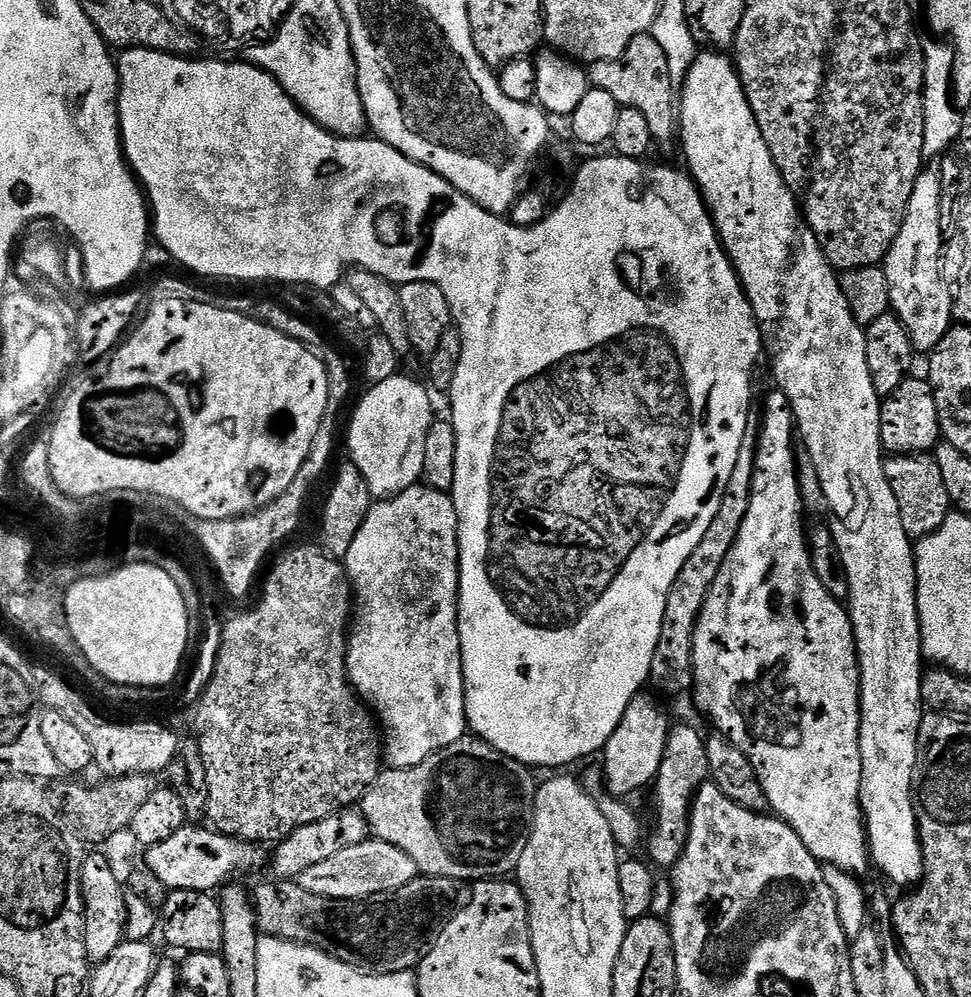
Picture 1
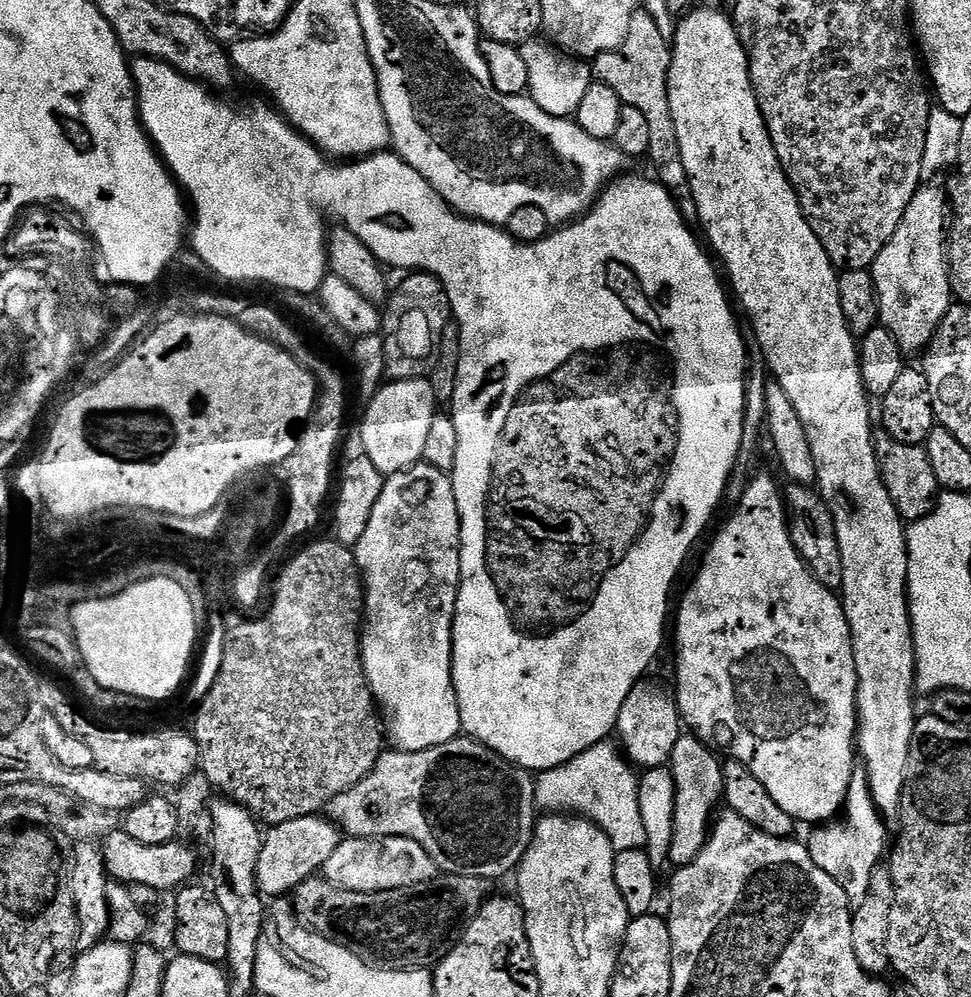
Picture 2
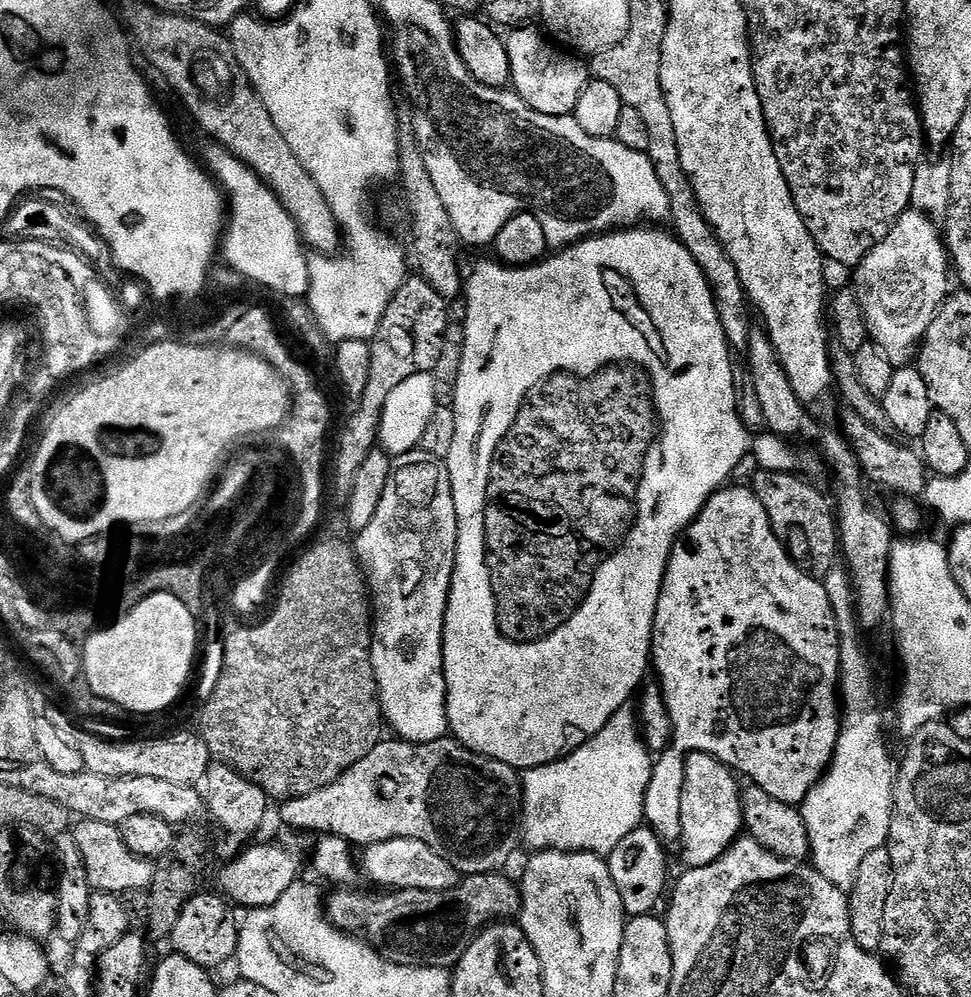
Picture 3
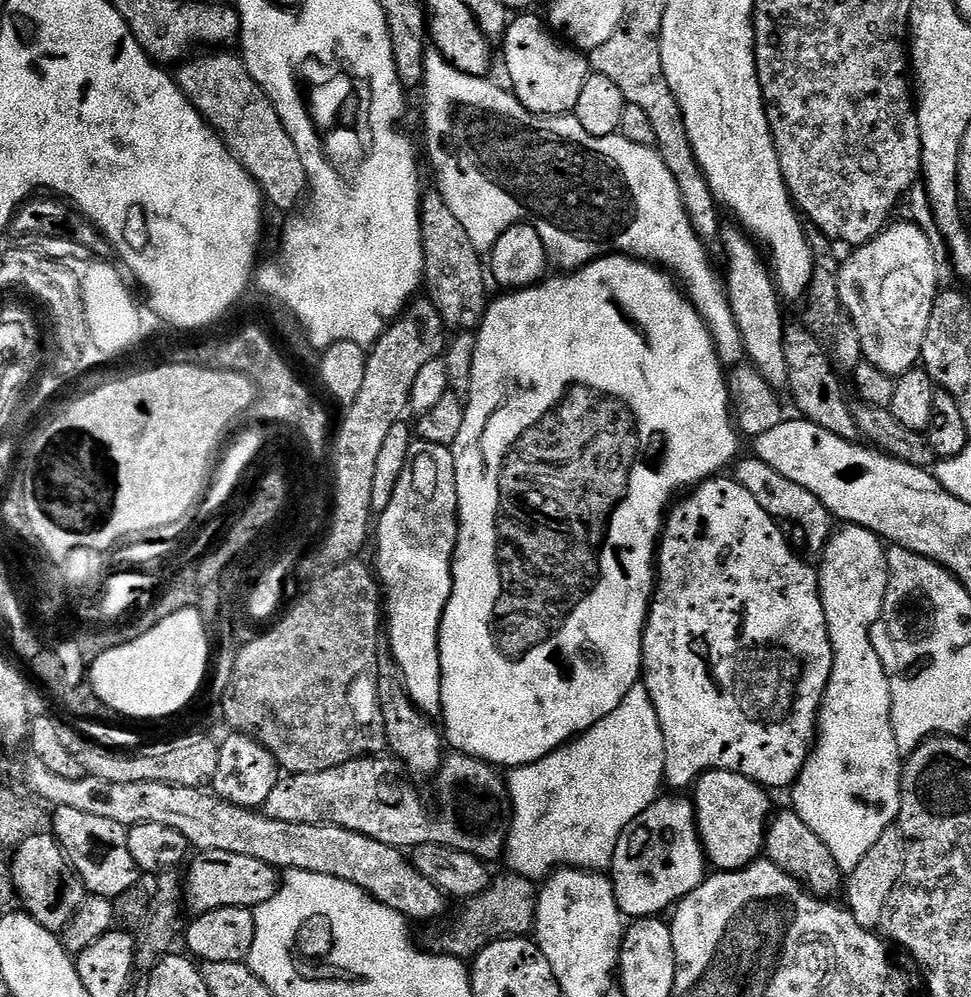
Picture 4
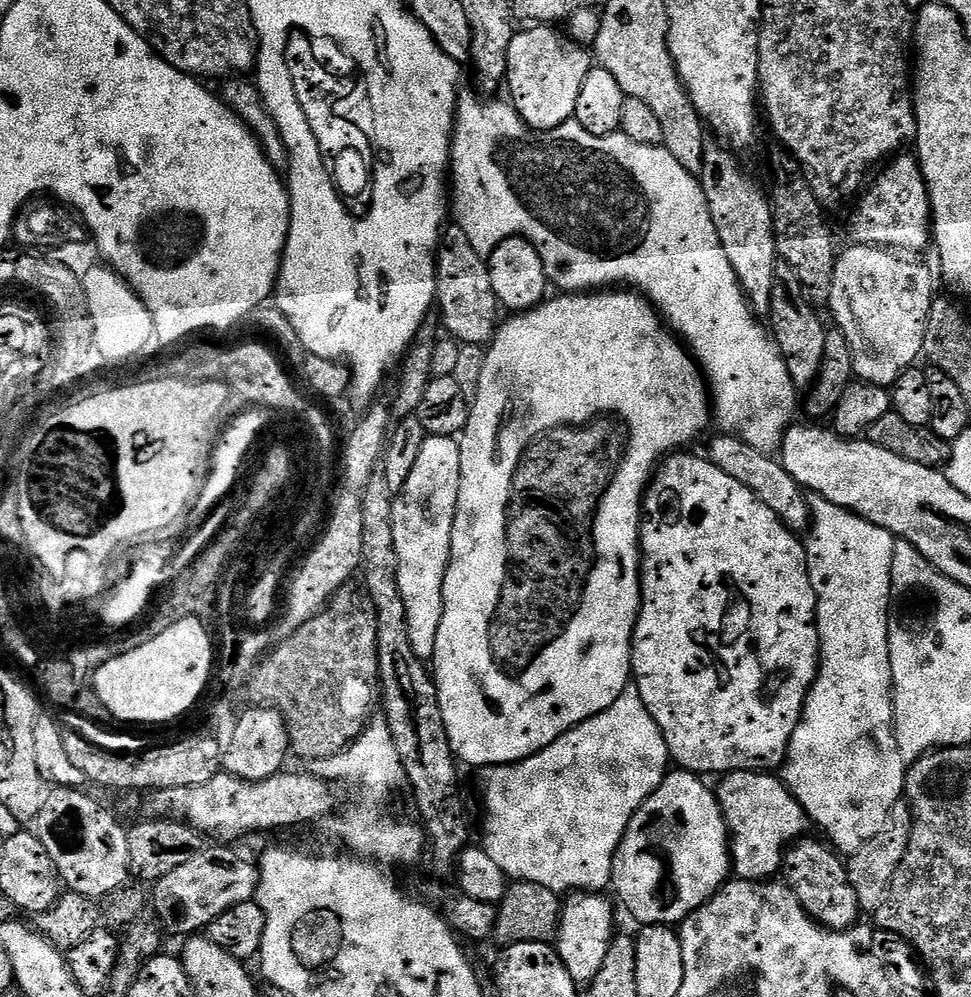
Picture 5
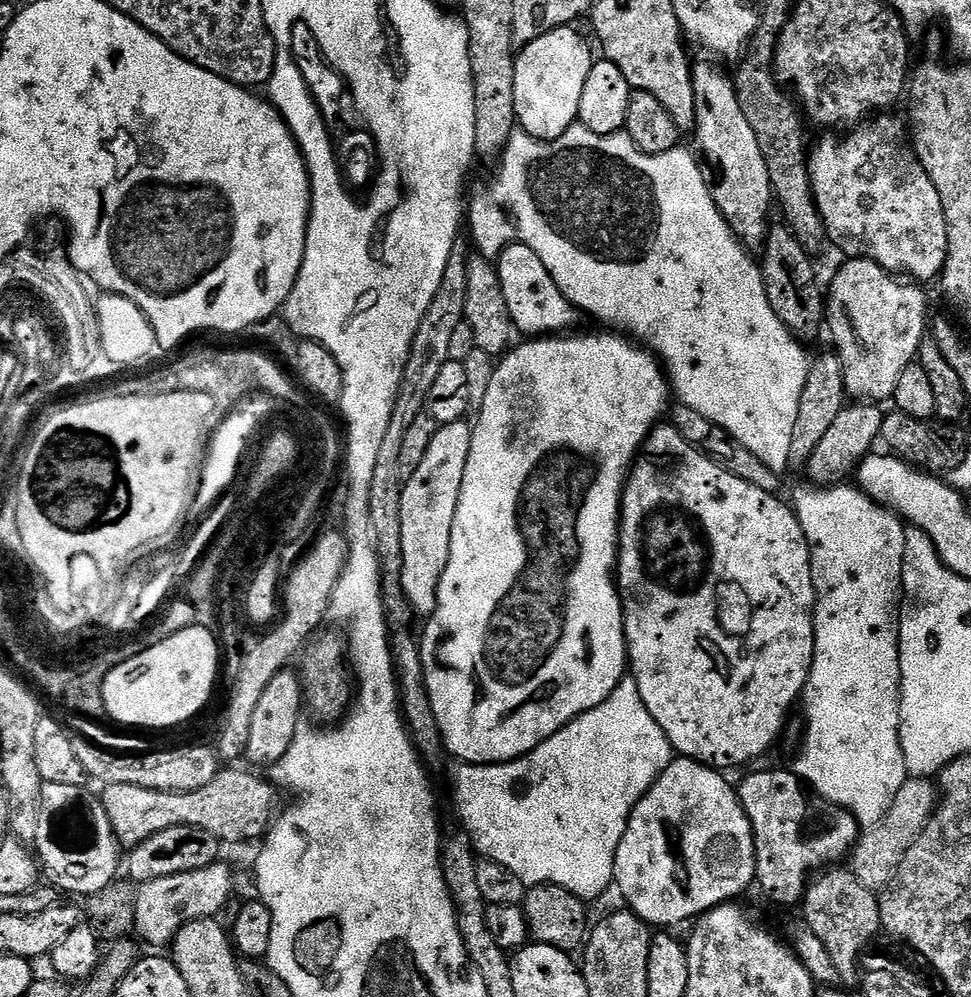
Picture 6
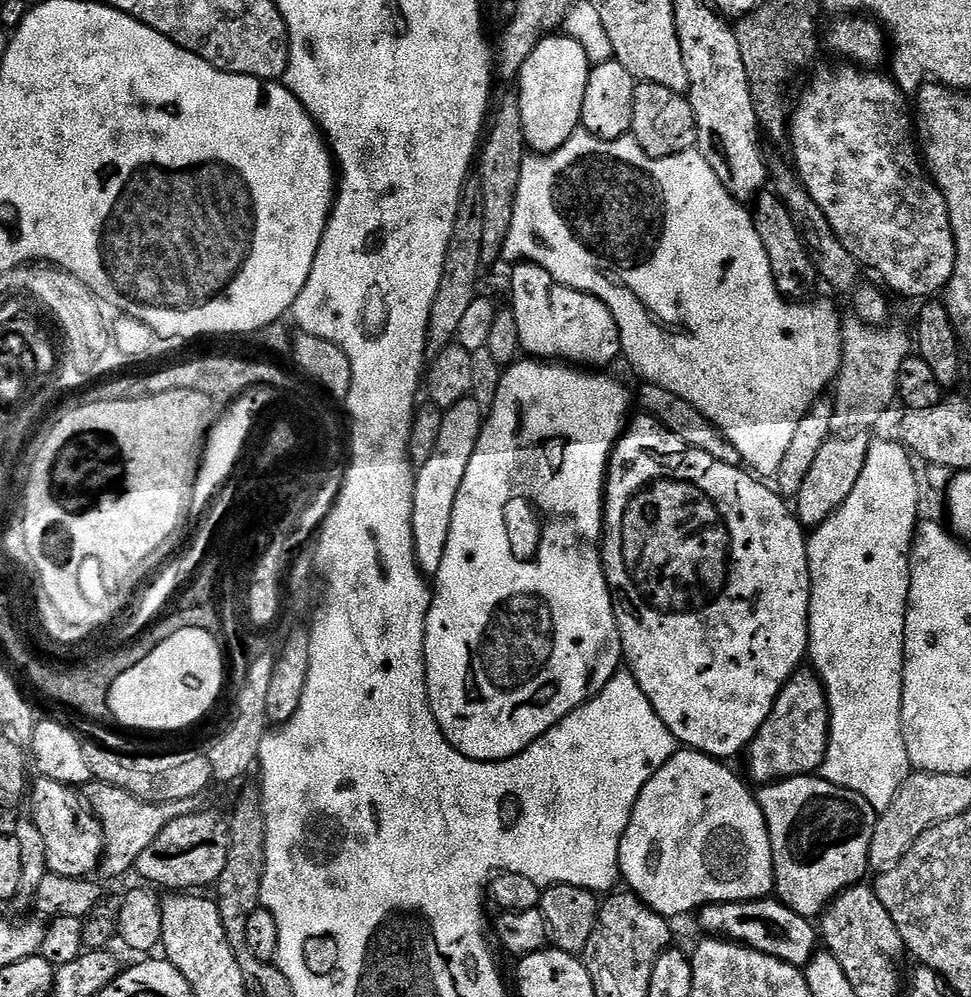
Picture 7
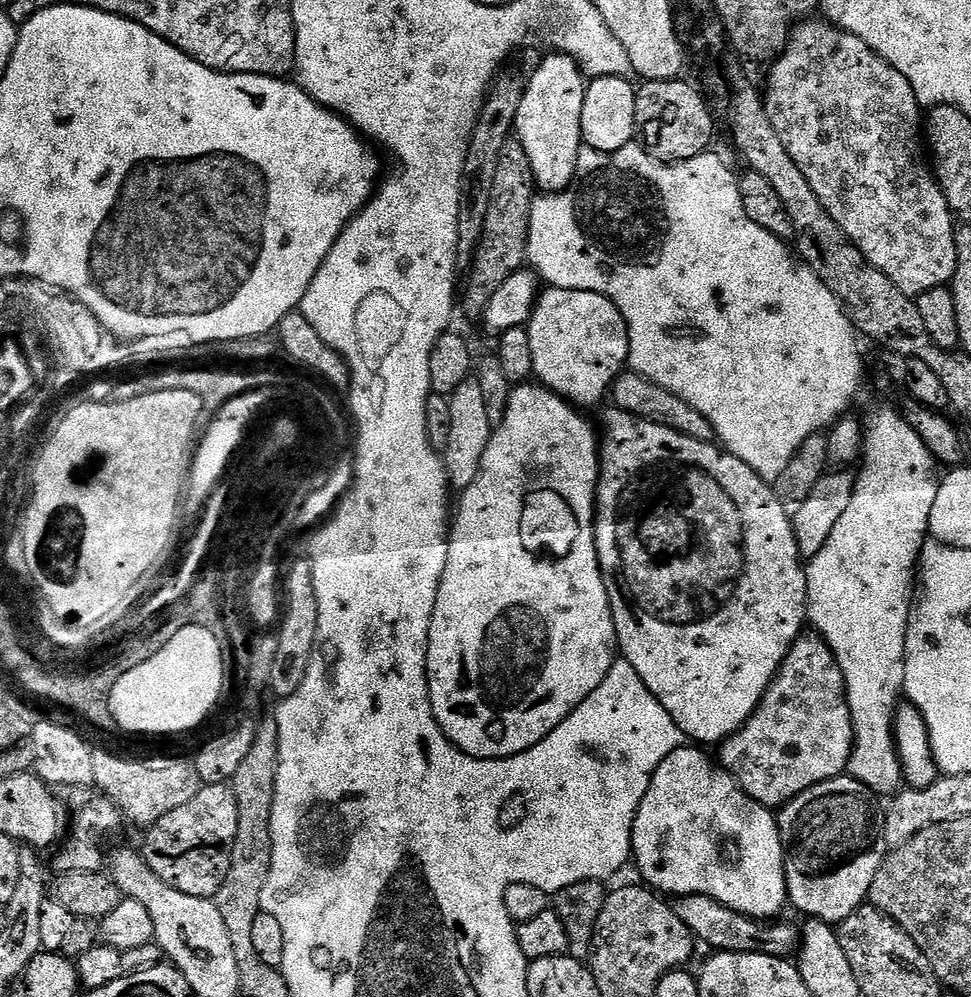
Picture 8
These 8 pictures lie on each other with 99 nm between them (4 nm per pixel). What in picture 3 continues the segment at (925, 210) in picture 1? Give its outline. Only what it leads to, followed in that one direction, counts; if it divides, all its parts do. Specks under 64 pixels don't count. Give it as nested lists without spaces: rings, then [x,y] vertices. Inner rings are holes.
[[[915,210],[903,212],[898,222],[894,222],[894,230],[890,230],[890,234],[886,234],[886,238],[882,238],[882,242],[878,242],[878,246],[874,246],[870,254],[866,254],[863,262],[856,265],[854,287],[858,294],[858,302],[862,302],[862,314],[868,327],[868,335],[871,343],[886,350],[892,364],[908,366],[913,363],[926,330],[934,322],[936,312],[950,295],[948,272],[950,276],[950,257],[937,221],[925,212]]]

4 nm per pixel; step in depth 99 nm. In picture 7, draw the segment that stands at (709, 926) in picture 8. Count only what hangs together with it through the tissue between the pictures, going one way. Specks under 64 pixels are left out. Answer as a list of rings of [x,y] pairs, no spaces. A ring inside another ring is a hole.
[[[774,898],[705,904],[697,911],[696,918],[705,935],[743,944],[745,948],[758,950],[798,969],[807,967],[820,942],[817,927],[807,917],[794,913]]]

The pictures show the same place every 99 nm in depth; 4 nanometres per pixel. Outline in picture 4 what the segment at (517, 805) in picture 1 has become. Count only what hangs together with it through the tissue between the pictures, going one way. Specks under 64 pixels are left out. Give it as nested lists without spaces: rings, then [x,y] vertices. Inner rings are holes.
[[[453,751],[451,754],[445,755],[444,762],[440,766],[439,772],[434,777],[436,783],[436,809],[431,812],[430,809],[424,805],[422,797],[416,793],[416,788],[411,784],[409,773],[406,771],[403,764],[395,758],[387,758],[388,760],[380,760],[384,758],[361,758],[358,760],[351,760],[337,768],[330,770],[322,770],[321,772],[298,772],[295,774],[285,775],[280,778],[277,785],[274,786],[273,793],[270,794],[269,800],[266,801],[262,807],[264,815],[274,818],[278,822],[302,822],[303,824],[329,824],[330,826],[342,826],[342,830],[354,830],[363,836],[374,838],[378,842],[382,842],[391,848],[399,848],[401,850],[411,850],[422,846],[423,844],[434,844],[442,848],[453,848],[459,852],[470,854],[474,858],[483,860],[485,862],[493,862],[505,855],[508,846],[508,830],[513,823],[512,819],[512,799],[508,797],[508,782],[502,775],[499,767],[487,764],[485,760],[479,760],[473,756],[468,756],[465,752]]]

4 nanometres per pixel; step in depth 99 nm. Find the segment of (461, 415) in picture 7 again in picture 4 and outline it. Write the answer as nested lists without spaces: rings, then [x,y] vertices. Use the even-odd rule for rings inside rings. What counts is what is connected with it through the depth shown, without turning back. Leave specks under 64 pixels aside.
[[[421,443],[402,470],[402,478],[398,478],[398,486],[394,486],[394,498],[390,498],[390,506],[386,506],[386,510],[379,513],[378,523],[374,528],[374,572],[386,605],[386,644],[400,667],[400,678],[404,682],[404,689],[408,691],[408,697],[429,718],[441,715],[440,623],[452,593],[452,559],[456,556],[459,515],[454,454],[451,448]]]

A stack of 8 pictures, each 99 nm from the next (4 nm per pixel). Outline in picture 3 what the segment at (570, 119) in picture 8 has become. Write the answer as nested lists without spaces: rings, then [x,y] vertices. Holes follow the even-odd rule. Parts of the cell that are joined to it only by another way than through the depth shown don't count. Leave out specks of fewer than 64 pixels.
[[[516,26],[507,33],[506,43],[510,54],[510,70],[512,71],[511,87],[516,95],[537,110],[574,110],[578,106],[578,98],[582,98],[582,90],[588,85],[590,68],[584,64],[579,55],[557,46],[543,31],[535,32],[532,26]]]

